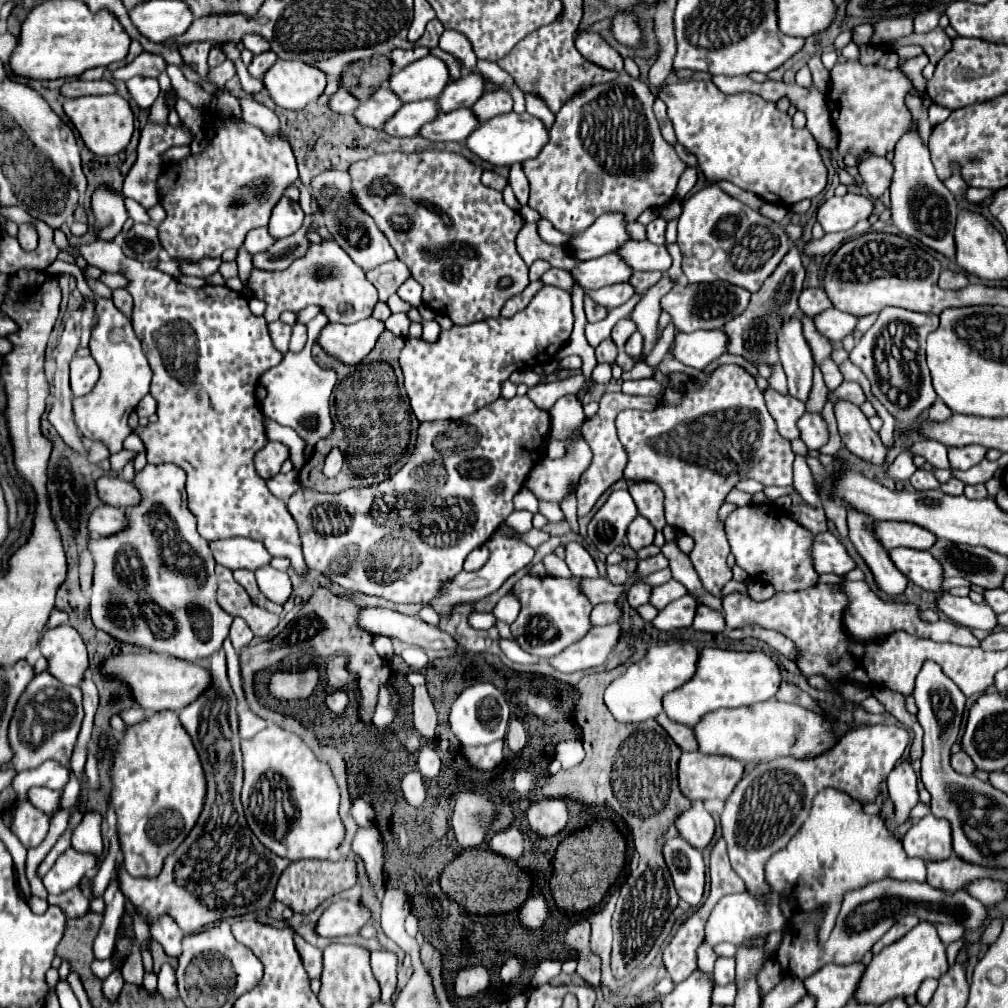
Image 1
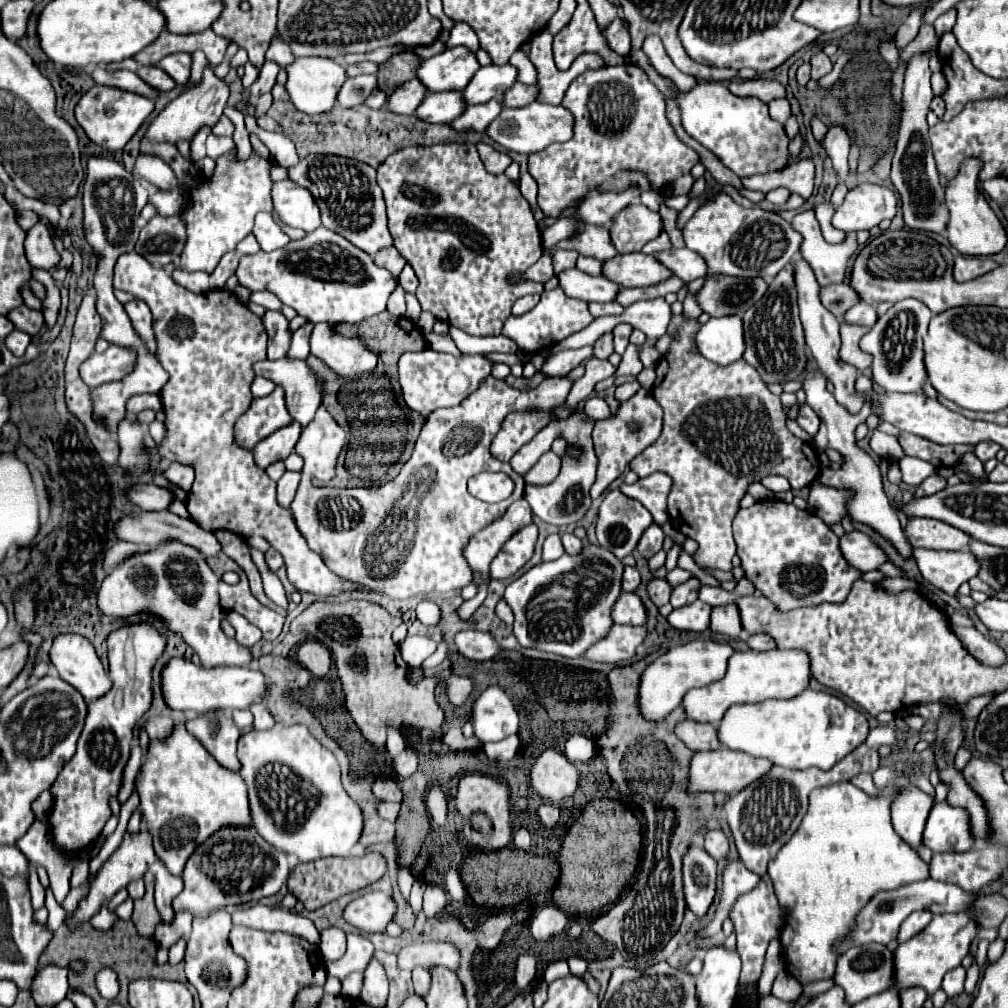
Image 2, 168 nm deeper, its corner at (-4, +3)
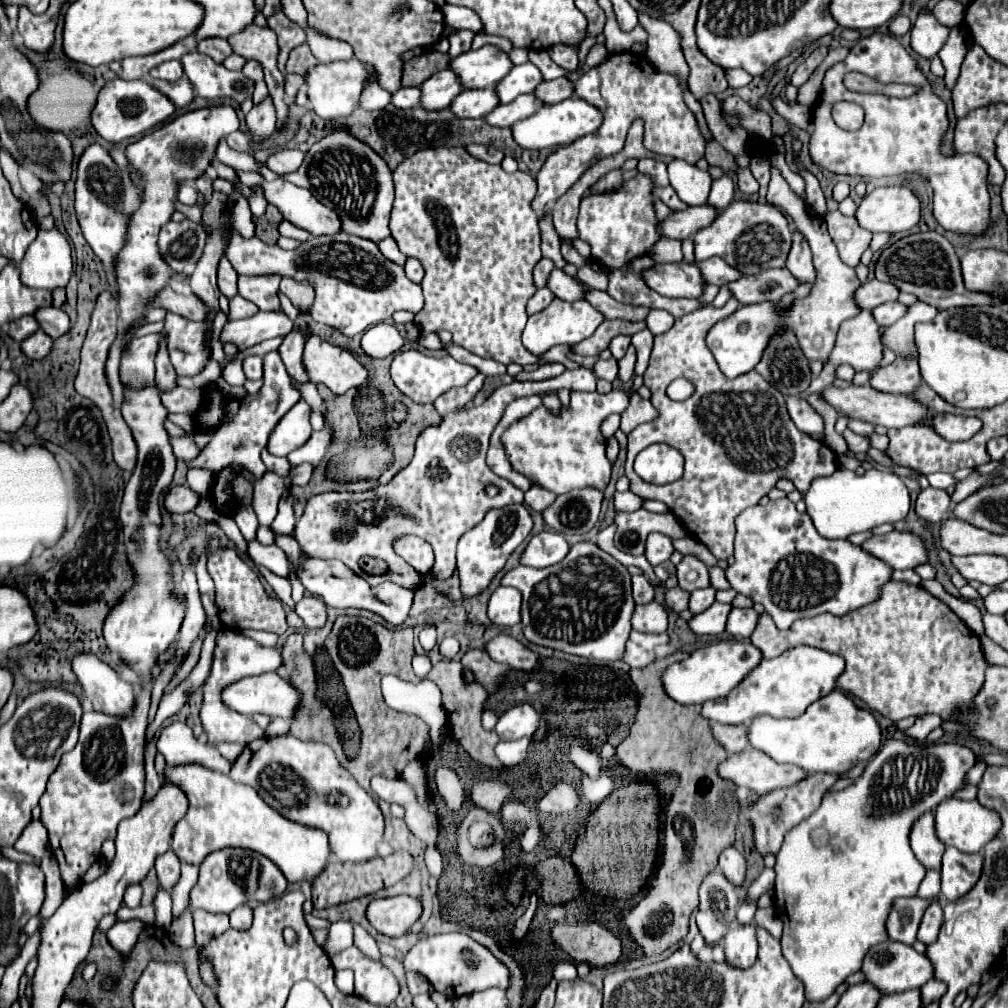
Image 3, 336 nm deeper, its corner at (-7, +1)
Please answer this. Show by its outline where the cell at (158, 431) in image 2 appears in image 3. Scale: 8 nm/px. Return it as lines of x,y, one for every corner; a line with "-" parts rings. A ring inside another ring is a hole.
185,432
185,436
179,436
179,438
171,438
171,448
173,448
175,456
183,462
193,460
199,454
199,448
193,440
193,432

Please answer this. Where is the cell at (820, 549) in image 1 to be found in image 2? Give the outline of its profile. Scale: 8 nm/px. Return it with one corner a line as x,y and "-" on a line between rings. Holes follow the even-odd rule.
848,532
840,538
840,548
844,550
844,558
852,562
852,566
858,566
862,572
876,570
884,562
888,562
886,552
864,532

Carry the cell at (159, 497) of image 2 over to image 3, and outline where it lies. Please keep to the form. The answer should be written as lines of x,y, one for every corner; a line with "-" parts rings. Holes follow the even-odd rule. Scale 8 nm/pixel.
171,486
165,494
165,510
169,514
191,512
199,504
199,496
187,486

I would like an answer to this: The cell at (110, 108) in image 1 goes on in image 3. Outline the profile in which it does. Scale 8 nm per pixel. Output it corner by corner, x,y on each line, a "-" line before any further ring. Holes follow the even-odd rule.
115,78
101,88
97,104
91,112
91,124
101,138
105,138
111,144
119,144
137,134
143,134
145,130
149,130
155,124
169,118
173,112
175,112
175,106
171,104
171,100
167,96
163,96
161,92
157,92
145,80

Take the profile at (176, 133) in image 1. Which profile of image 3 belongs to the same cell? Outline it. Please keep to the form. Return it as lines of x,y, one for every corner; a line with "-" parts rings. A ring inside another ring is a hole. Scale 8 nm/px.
183,184
177,188
177,200
183,204
195,204
197,200
197,190
193,184

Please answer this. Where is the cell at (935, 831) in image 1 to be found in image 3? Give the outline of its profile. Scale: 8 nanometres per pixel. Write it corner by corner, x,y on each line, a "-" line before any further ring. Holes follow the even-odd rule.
943,800
943,804
939,804
939,808
935,810
935,830
939,840
945,846
955,846
961,852
973,854
973,852
981,852
981,848
997,834
1001,826
1001,820
995,812
983,808
977,800

